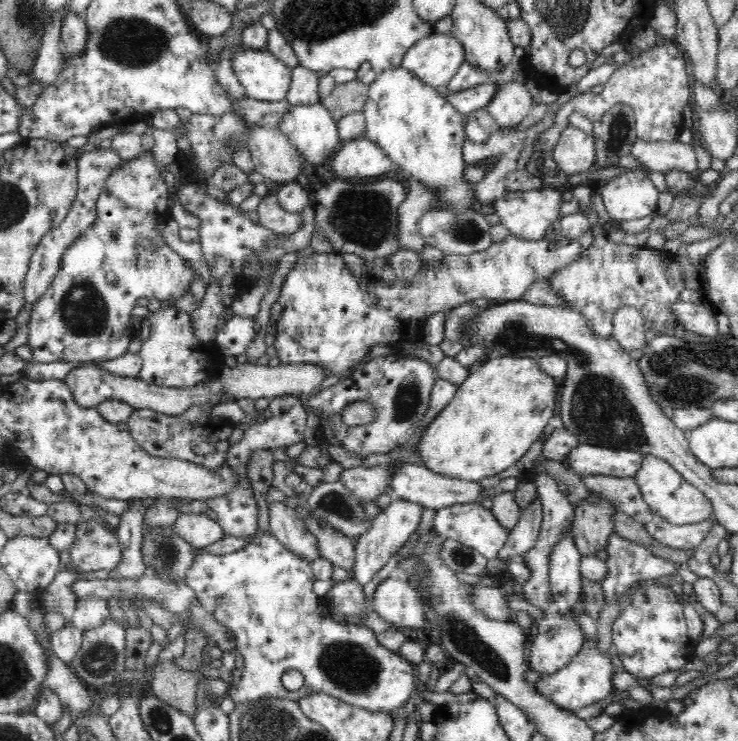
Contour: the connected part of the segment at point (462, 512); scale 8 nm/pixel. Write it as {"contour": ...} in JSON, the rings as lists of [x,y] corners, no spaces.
{"contour":[[[481,503],[455,504],[436,509],[433,528],[445,539],[469,545],[486,559],[497,558],[509,535],[509,531],[496,520],[491,509],[482,507]]]}

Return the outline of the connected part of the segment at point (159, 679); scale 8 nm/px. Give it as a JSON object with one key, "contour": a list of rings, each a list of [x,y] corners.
{"contour":[[[157,661],[153,666],[149,692],[163,702],[180,709],[188,717],[196,715],[197,679],[202,673],[178,668],[174,661]]]}

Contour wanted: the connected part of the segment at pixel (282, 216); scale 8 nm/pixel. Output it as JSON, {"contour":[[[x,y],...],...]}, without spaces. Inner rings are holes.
{"contour":[[[274,192],[268,193],[260,200],[258,206],[258,222],[275,234],[292,234],[306,224],[306,213],[291,214],[280,207]]]}

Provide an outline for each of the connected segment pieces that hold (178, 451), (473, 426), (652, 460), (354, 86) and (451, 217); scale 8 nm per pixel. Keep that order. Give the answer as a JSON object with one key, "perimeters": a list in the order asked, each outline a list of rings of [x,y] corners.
{"perimeters":[[[[214,402],[192,405],[179,415],[167,415],[152,409],[135,409],[126,420],[128,432],[138,446],[152,456],[178,458],[203,466],[208,470],[218,470],[227,459],[230,448],[228,438],[234,432],[234,422],[210,415]]],[[[492,355],[487,363],[480,363],[471,369],[448,406],[436,416],[432,424],[428,424],[422,438],[418,440],[416,453],[422,458],[424,466],[433,473],[464,481],[480,481],[502,472],[518,462],[530,446],[543,436],[544,428],[548,428],[548,420],[556,414],[559,386],[559,379],[544,373],[536,359]]],[[[645,455],[640,470],[633,476],[638,483],[640,494],[648,508],[658,513],[662,519],[678,526],[691,526],[694,523],[712,517],[713,508],[710,499],[698,487],[684,480],[668,461],[654,455]]],[[[355,79],[346,84],[337,84],[332,93],[321,100],[320,104],[338,122],[348,114],[363,111],[363,107],[369,102],[368,92],[369,86]]],[[[443,207],[430,210],[418,220],[418,231],[424,237],[426,245],[438,247],[445,255],[469,255],[486,250],[493,243],[490,223],[484,214],[474,209],[459,214]]]]}

